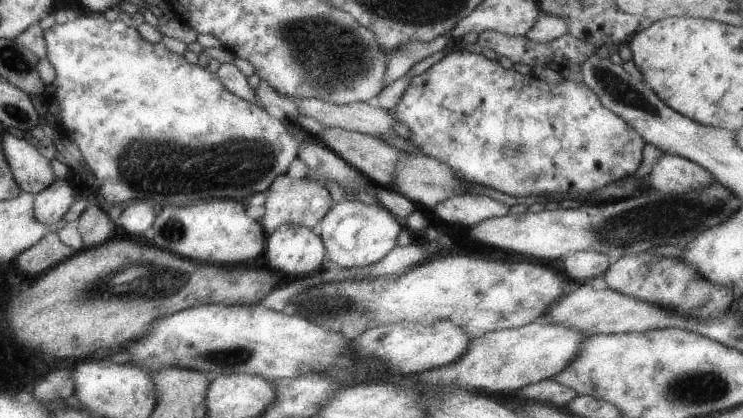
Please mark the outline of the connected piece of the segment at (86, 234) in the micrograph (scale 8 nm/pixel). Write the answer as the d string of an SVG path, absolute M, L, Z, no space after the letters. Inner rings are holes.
M89 205L85 212L78 218L77 230L81 235L81 242L85 249L91 249L98 244L115 236L114 223L109 220L107 213L100 210L98 206Z

